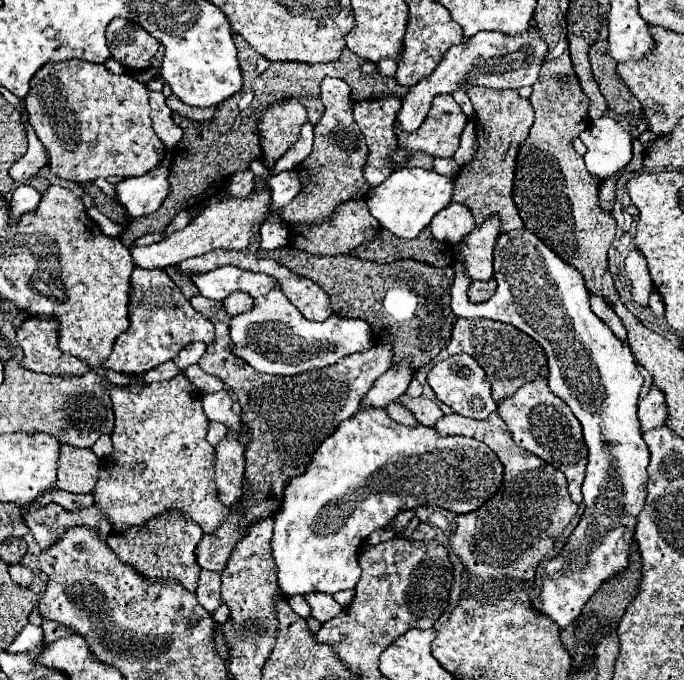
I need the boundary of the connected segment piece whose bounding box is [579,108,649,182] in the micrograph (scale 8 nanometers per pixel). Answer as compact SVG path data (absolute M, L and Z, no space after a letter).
M641 108L641 114L623 114L621 120L613 120L607 116L601 116L599 120L593 120L585 132L581 132L581 140L587 146L585 154L585 166L591 176L599 178L601 182L619 174L633 158L633 140L637 140L643 132L649 130L649 118L645 116L645 108Z

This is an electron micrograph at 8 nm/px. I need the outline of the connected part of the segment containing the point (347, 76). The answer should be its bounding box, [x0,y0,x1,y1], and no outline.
[121,34,409,246]

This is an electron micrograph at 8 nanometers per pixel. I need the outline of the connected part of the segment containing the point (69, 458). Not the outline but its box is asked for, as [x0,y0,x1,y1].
[57,444,99,494]

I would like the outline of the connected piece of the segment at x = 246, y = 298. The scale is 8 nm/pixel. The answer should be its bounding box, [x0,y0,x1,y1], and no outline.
[223,292,253,318]

